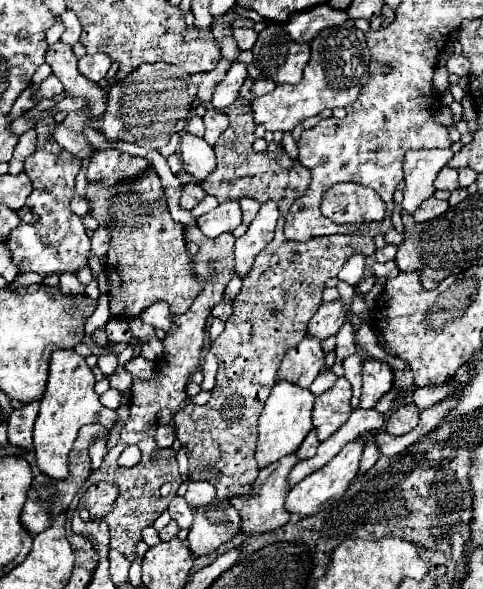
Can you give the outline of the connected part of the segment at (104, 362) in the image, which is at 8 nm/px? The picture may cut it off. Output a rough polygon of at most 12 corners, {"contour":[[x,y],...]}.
{"contour":[[116,353],[98,357],[98,369],[108,377],[118,367]]}

